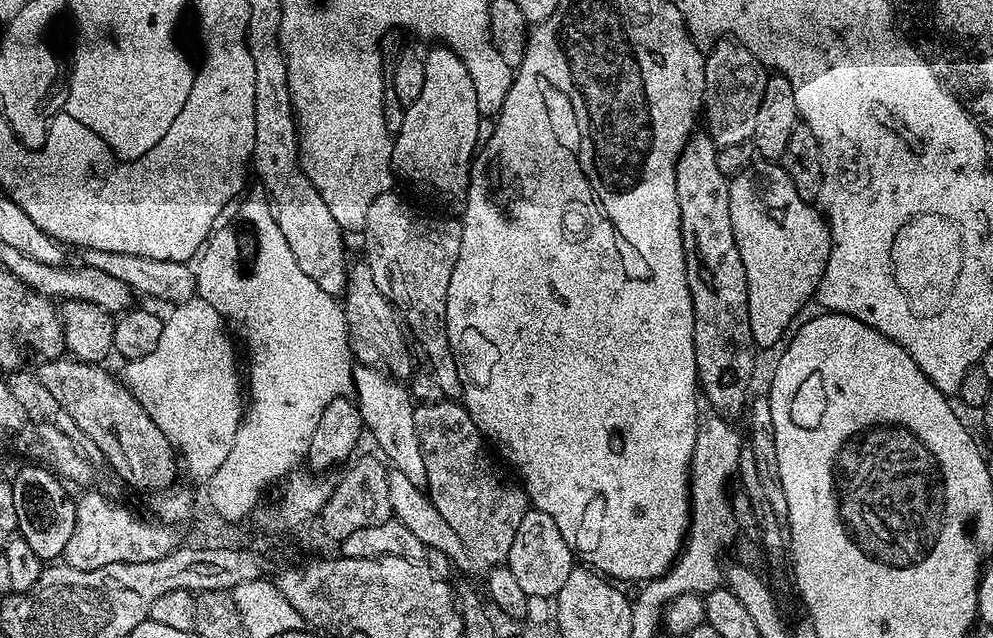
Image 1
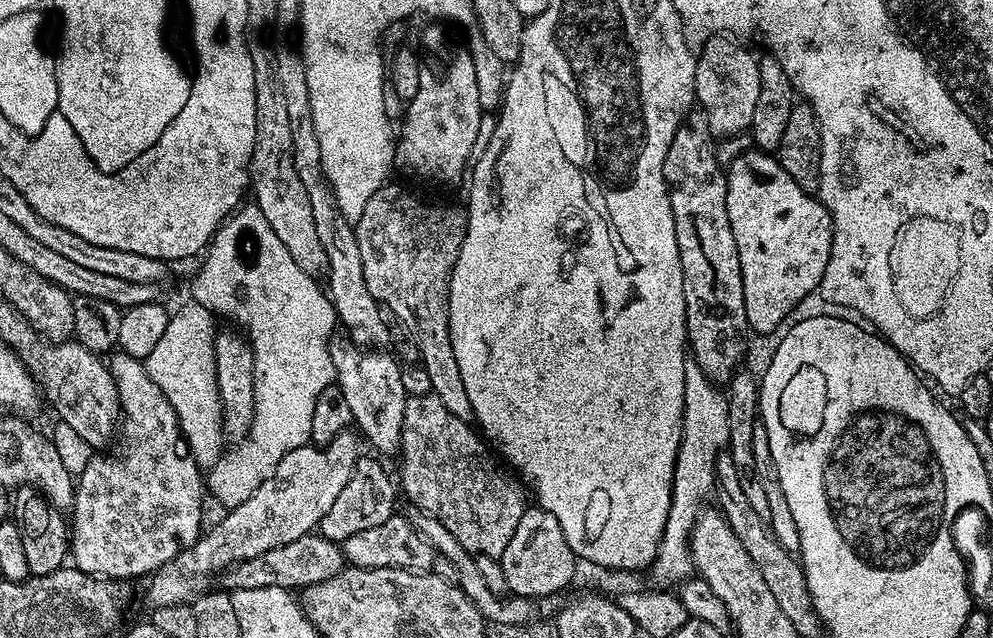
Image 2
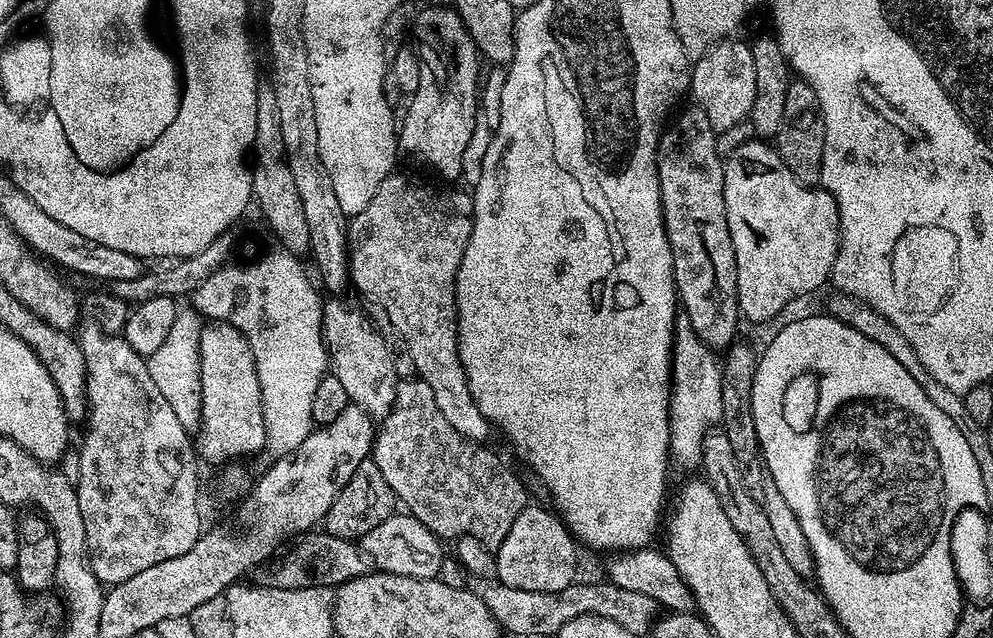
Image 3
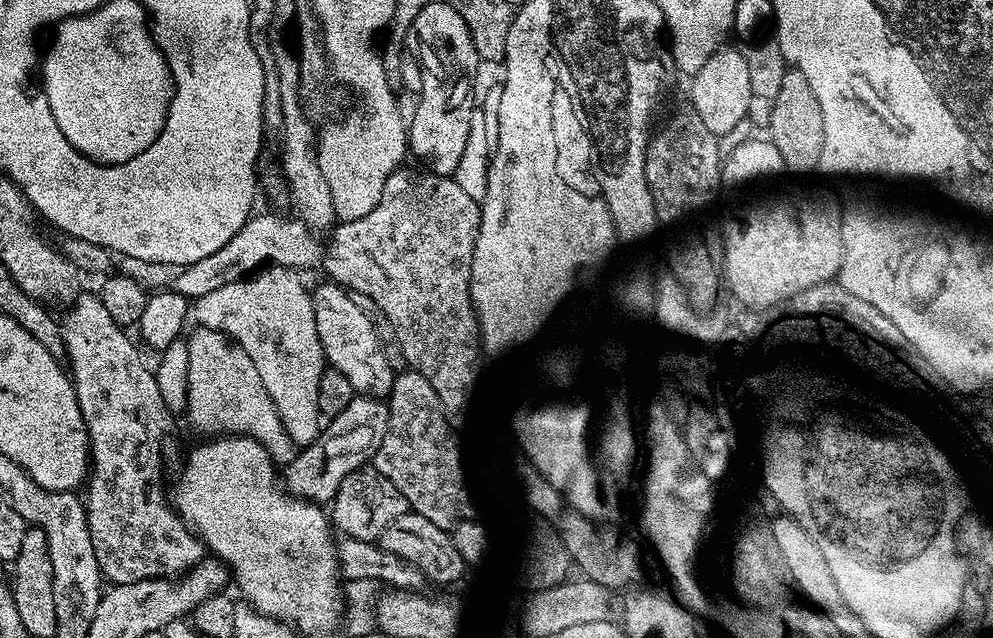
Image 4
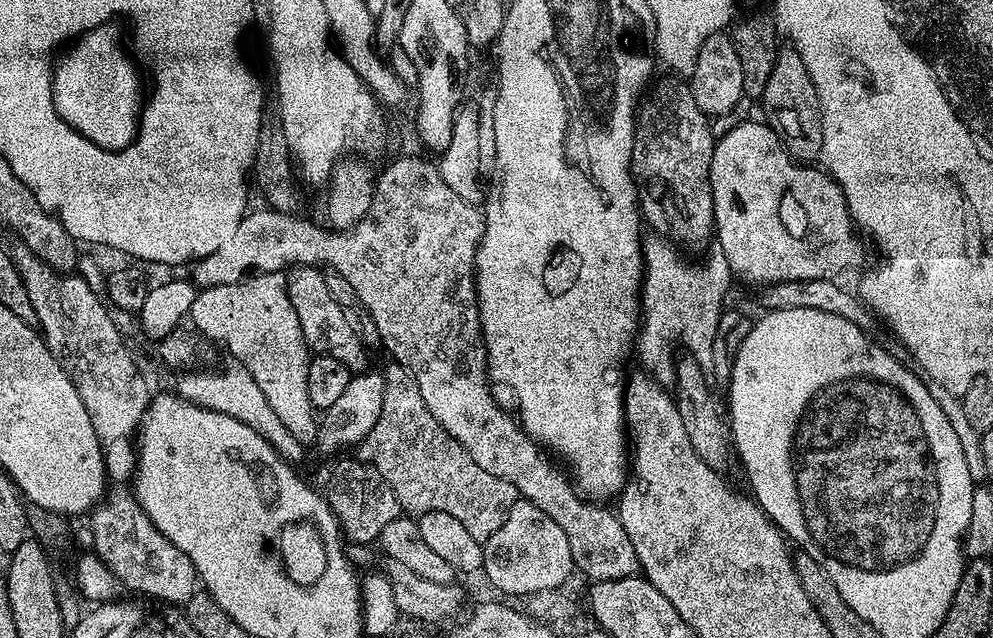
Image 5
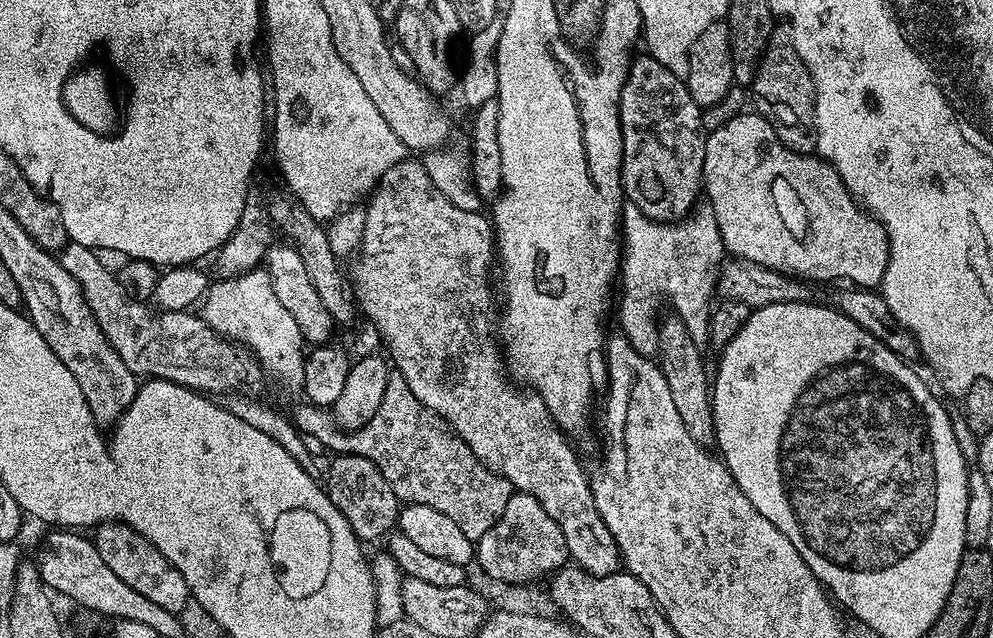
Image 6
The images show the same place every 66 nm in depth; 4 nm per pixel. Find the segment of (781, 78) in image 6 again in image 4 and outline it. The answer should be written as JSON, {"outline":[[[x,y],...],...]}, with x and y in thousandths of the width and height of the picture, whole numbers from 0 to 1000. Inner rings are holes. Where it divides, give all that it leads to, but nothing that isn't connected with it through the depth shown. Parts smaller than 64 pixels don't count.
{"outline":[[[805,110],[791,111],[788,135],[783,135],[783,154],[779,154],[779,172],[775,179],[772,199],[777,201],[775,218],[783,229],[791,265],[795,271],[821,271],[825,265],[830,221],[828,166],[824,166],[824,147],[820,147],[812,116]]]}

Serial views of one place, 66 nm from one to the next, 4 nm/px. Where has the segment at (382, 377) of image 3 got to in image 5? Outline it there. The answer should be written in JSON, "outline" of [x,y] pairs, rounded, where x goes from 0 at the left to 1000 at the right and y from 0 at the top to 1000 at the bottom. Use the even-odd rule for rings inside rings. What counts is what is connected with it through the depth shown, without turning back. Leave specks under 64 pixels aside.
{"outline":[[[299,417],[289,428],[288,444],[292,476],[296,480],[300,505],[304,511],[302,525],[311,547],[319,558],[340,561],[355,586],[368,582],[372,575],[372,547],[352,508],[349,489],[344,480],[340,480],[340,473],[336,473],[332,451],[328,448],[327,428],[318,417]]]}

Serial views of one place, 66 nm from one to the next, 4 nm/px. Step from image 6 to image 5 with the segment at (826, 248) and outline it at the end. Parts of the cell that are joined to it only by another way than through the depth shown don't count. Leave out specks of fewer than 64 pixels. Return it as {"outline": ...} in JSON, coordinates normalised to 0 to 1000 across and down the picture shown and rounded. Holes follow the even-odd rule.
{"outline":[[[753,188],[750,194],[741,194],[729,215],[724,215],[721,219],[721,227],[717,237],[717,252],[715,254],[715,292],[717,293],[717,309],[719,310],[719,342],[721,343],[721,354],[719,359],[719,376],[720,381],[725,381],[723,384],[723,392],[731,404],[731,411],[735,417],[738,434],[750,439],[753,445],[761,445],[760,448],[772,448],[774,445],[782,445],[783,442],[792,442],[793,439],[819,439],[820,436],[832,436],[837,439],[839,436],[845,434],[845,426],[850,426],[858,414],[858,406],[862,401],[862,393],[865,392],[866,382],[862,378],[862,370],[864,371],[864,359],[861,351],[858,350],[858,339],[854,334],[854,324],[852,323],[852,310],[848,304],[848,298],[844,292],[844,285],[838,276],[835,276],[833,270],[830,268],[829,262],[826,260],[811,260],[809,255],[803,254],[795,245],[792,234],[790,234],[789,226],[781,213],[780,207],[773,199],[772,193],[764,191],[765,194],[760,194],[759,190]]]}

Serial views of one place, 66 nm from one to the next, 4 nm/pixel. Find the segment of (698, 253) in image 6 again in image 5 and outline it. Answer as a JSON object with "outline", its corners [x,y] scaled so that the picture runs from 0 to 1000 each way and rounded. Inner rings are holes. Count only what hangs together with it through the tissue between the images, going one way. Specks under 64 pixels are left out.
{"outline":[[[657,373],[654,382],[652,378],[648,384],[648,392],[647,494],[638,541],[639,556],[645,556],[644,575],[661,596],[676,597],[681,539],[686,539],[688,550],[698,558],[706,577],[716,578],[719,524],[723,517],[725,494],[731,487],[729,469],[733,464],[733,450],[739,444],[731,404],[721,392],[706,414],[696,414],[685,403],[686,390],[682,384],[668,373]]]}

